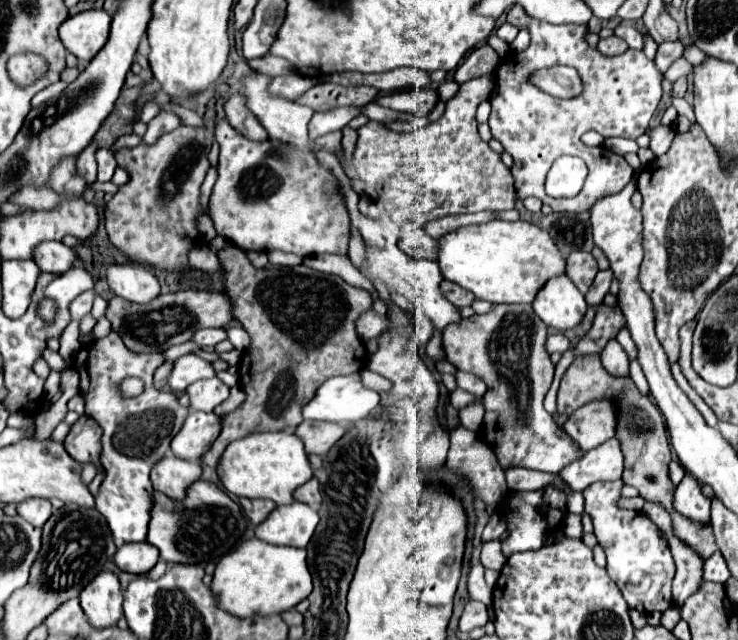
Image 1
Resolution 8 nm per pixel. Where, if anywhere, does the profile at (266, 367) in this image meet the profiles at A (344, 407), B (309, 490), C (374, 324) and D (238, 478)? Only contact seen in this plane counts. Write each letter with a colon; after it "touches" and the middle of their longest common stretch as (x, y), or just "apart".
A: touches (319, 386)
B: apart
C: touches (355, 326)
D: touches (250, 434)

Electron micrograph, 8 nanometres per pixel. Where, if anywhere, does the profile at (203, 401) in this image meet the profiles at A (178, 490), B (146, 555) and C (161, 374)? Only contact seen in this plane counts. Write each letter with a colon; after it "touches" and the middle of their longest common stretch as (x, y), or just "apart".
A: apart
B: apart
C: apart

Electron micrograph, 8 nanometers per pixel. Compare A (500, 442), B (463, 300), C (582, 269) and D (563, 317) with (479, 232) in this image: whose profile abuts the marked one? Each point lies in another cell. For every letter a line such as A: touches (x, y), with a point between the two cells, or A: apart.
A: touches (512, 303)
B: touches (460, 286)
C: touches (565, 265)
D: touches (543, 283)

